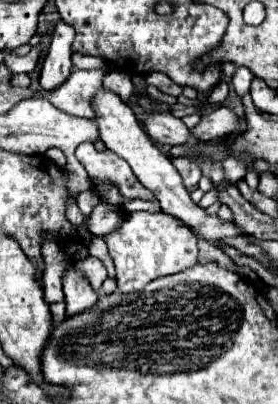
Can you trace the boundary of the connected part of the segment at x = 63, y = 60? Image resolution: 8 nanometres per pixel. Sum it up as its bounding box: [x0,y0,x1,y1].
[40,22,74,92]

